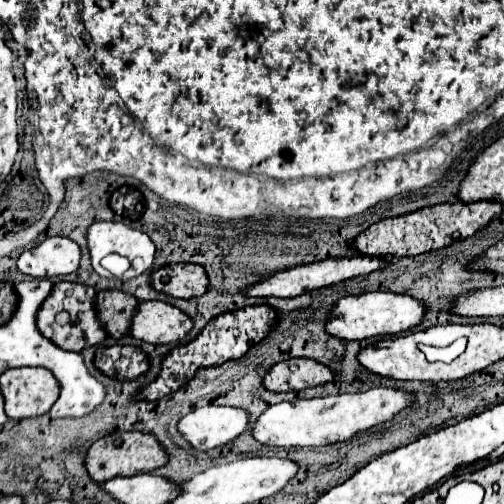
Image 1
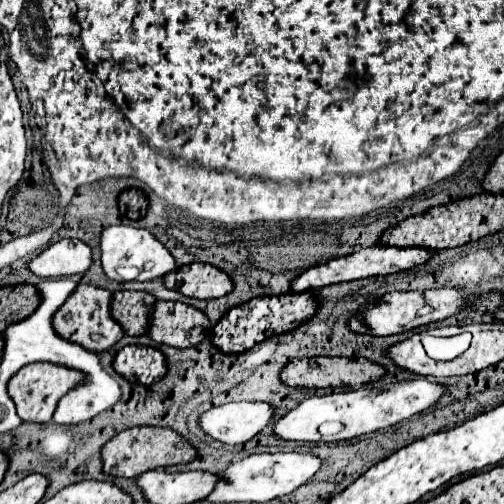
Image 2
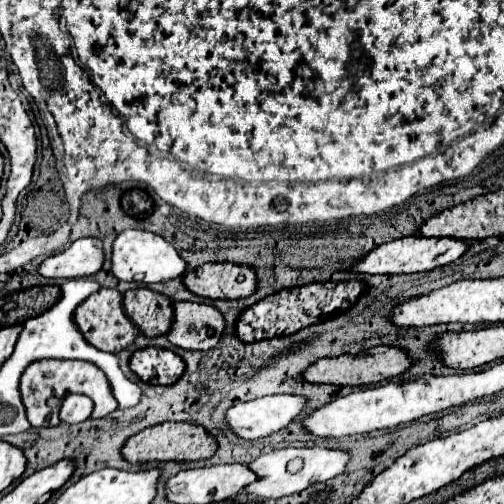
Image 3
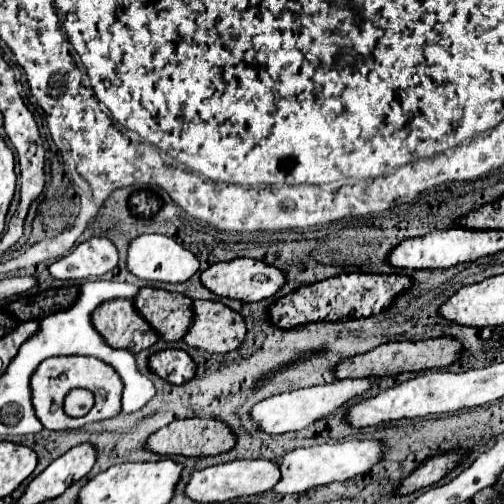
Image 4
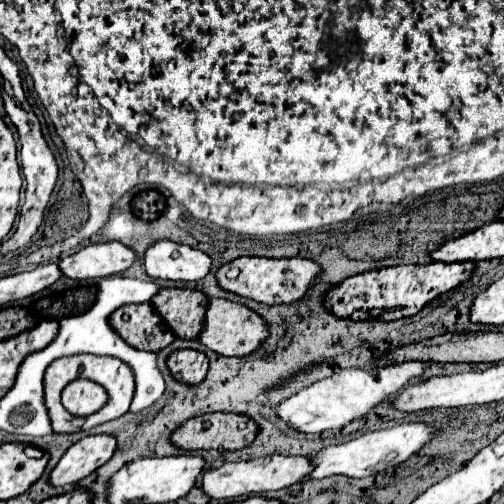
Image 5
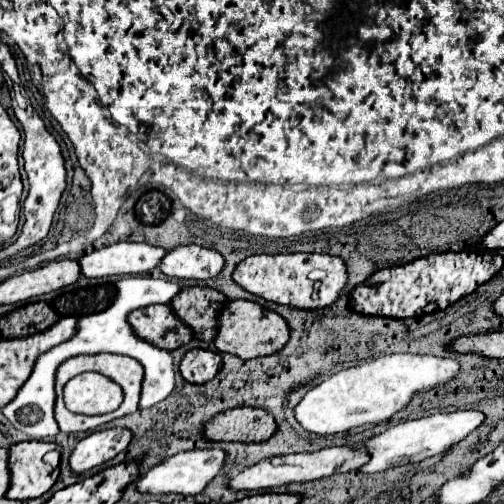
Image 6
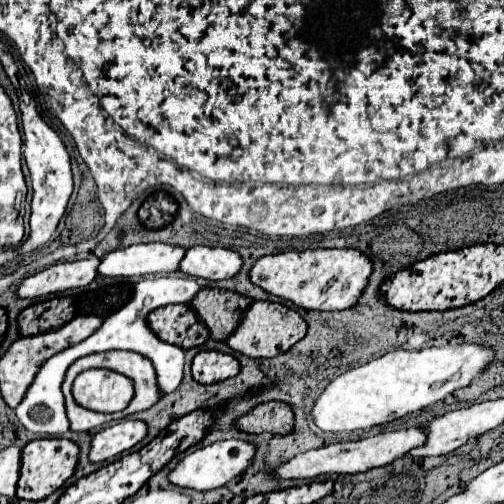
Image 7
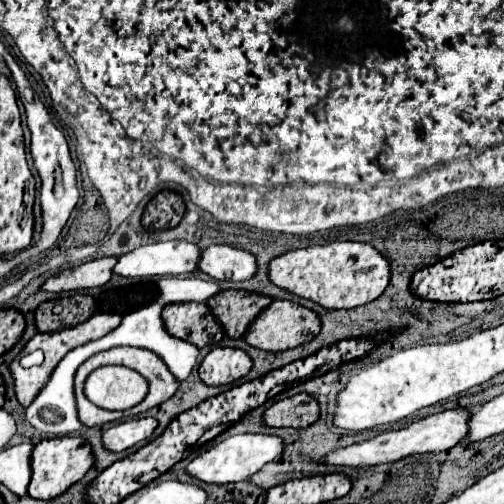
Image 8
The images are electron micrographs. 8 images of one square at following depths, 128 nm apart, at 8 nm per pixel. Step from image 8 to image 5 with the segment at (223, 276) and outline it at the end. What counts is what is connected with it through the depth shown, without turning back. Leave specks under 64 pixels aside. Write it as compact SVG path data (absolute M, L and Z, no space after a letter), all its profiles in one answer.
M158 240L144 252L144 270L150 278L168 280L202 280L212 266L210 256L184 244L170 240Z

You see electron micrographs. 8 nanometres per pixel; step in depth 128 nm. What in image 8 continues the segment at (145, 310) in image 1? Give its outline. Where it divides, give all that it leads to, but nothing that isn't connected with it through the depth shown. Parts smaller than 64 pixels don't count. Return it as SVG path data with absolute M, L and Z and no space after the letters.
M274 300L270 306L266 306L260 316L254 318L254 322L250 324L248 332L244 334L244 340L252 346L252 348L260 348L266 352L284 352L290 348L296 348L304 342L310 342L320 330L320 318L316 312L294 304L290 300Z

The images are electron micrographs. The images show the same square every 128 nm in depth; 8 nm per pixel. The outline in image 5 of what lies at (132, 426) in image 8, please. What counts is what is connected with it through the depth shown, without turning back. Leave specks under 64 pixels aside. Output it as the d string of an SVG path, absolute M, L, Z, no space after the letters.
M86 436L66 450L66 454L50 472L48 482L52 486L76 484L88 474L92 474L96 468L106 464L112 458L114 450L116 440L112 440L112 436Z

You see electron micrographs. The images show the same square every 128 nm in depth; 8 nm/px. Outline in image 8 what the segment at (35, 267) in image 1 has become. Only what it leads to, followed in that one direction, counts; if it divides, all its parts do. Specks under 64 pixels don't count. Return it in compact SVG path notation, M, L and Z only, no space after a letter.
M154 242L118 258L112 268L114 274L136 278L136 276L164 276L164 274L188 274L196 270L196 256L200 248L190 242Z

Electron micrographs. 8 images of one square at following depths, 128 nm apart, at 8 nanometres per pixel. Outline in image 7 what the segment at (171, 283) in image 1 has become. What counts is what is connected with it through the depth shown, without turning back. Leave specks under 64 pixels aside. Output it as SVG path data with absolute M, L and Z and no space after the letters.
M292 250L256 260L250 268L250 282L306 310L344 310L356 304L364 284L368 284L370 272L372 264L356 250Z

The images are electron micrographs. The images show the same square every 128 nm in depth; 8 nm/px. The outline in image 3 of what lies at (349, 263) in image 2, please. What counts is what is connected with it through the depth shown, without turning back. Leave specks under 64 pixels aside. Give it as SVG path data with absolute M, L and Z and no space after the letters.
M406 236L386 244L376 246L370 250L360 262L356 262L350 270L360 274L412 274L412 272L426 272L436 266L450 264L458 260L466 252L464 242L454 238L420 238L420 236Z

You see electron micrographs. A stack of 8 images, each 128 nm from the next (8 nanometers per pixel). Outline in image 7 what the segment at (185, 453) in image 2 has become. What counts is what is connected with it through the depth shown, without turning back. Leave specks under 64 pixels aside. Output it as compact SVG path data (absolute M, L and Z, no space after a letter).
M266 402L252 408L248 414L240 416L234 422L236 430L248 434L288 434L294 428L294 414L290 406L282 402Z

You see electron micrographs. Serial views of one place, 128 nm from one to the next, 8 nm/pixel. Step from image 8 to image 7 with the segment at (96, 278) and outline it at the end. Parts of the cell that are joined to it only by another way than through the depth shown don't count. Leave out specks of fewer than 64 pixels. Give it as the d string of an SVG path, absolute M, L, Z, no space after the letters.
M90 256L86 260L62 262L62 264L48 266L46 270L24 278L18 284L16 296L18 298L42 298L48 294L86 286L98 276L98 272L96 272L98 262L100 260L96 256Z

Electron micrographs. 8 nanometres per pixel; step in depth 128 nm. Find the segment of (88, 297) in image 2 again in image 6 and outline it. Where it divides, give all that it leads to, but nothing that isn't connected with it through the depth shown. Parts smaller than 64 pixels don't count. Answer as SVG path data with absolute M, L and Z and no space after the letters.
M168 304L132 310L128 314L128 324L138 338L162 350L176 350L194 338L192 330L170 312Z

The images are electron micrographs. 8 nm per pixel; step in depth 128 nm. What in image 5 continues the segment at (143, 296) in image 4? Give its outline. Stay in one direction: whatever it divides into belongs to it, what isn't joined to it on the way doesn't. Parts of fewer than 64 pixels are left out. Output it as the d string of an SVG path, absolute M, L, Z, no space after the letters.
M162 288L152 300L152 308L170 326L176 338L192 340L200 334L208 298L198 290Z

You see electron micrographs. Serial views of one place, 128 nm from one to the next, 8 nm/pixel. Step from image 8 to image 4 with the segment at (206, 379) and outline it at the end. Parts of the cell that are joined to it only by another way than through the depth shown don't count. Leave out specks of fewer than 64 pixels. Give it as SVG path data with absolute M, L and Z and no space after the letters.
M168 348L162 352L154 352L148 358L148 368L162 380L170 384L184 384L192 380L196 372L194 360L184 352L176 348Z

